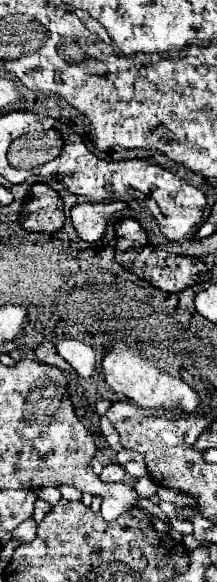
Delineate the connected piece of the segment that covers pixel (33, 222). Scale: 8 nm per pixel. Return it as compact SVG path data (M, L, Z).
M34 183L20 211L20 225L30 233L54 233L64 225L62 199L44 183Z

